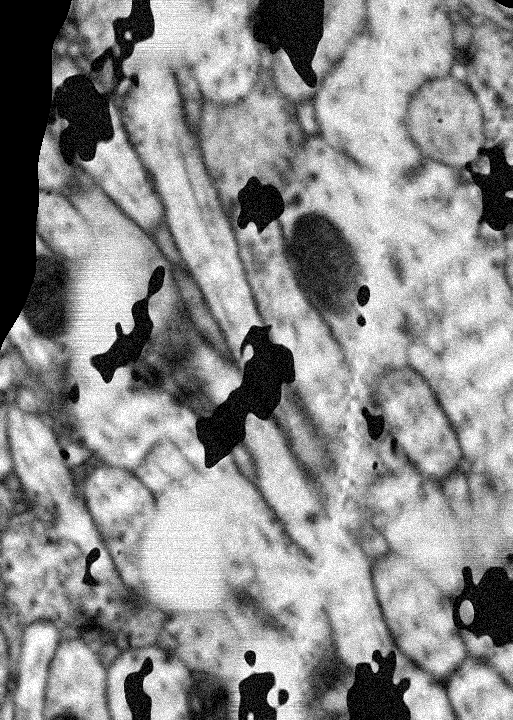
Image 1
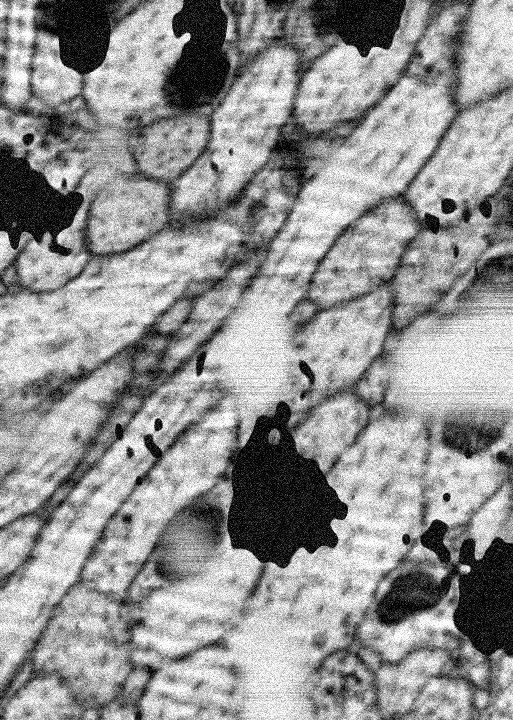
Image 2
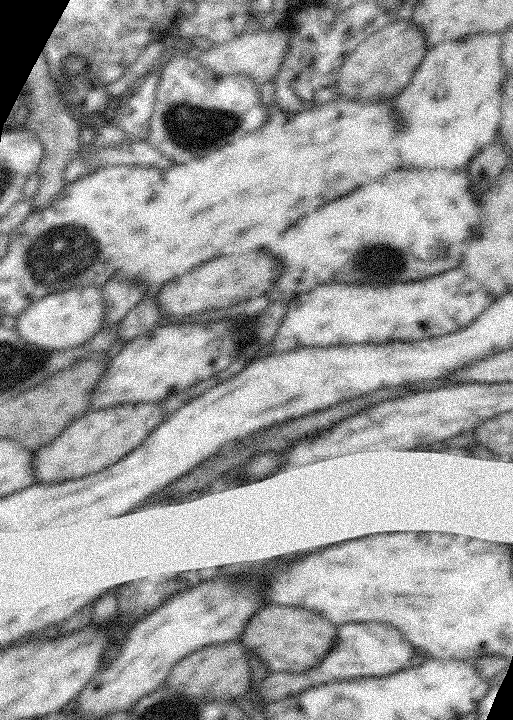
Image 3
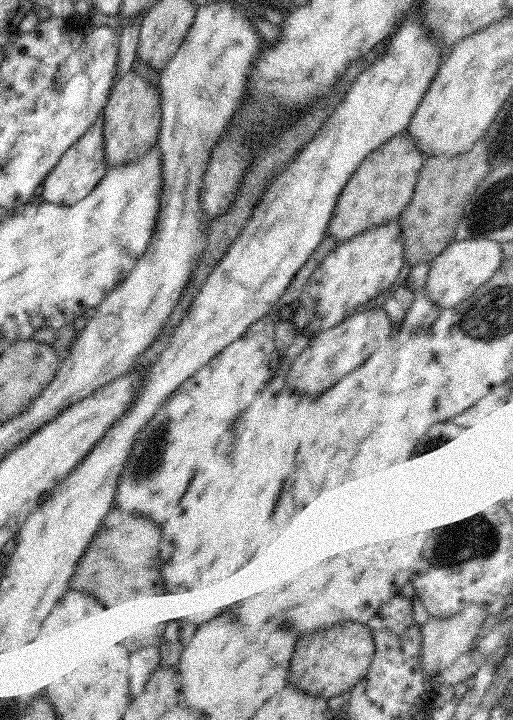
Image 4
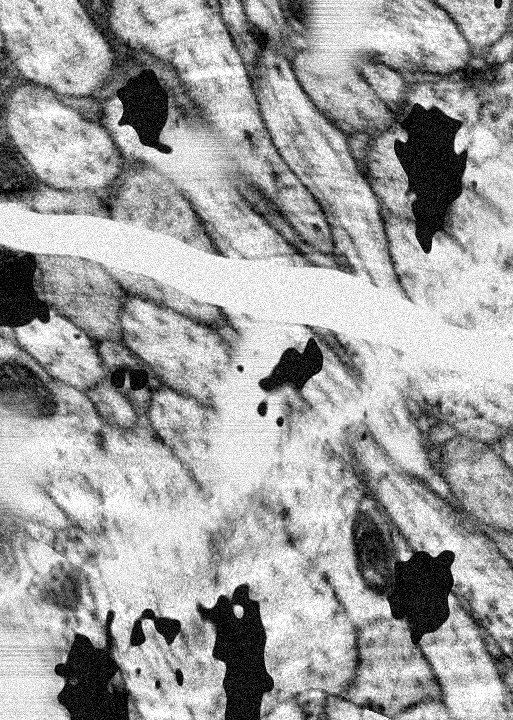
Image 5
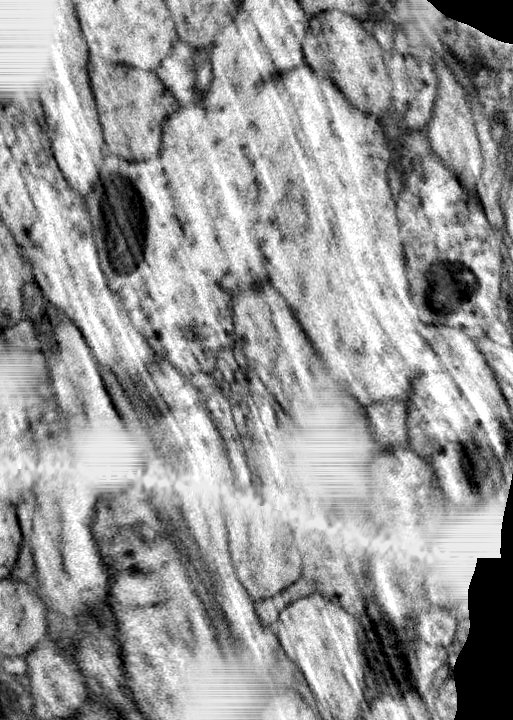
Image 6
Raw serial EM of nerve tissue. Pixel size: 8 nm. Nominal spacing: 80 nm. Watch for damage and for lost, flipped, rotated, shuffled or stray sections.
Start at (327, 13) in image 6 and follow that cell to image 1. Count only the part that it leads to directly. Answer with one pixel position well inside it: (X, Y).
(447, 121)

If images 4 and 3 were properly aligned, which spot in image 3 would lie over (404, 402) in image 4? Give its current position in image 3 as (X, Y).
(193, 199)

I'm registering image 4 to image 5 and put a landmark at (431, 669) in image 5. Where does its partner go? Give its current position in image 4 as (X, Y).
(79, 566)

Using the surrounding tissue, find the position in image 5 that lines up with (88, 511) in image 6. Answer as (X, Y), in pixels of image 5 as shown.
(334, 224)

